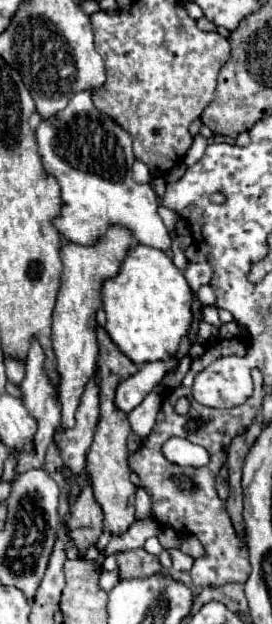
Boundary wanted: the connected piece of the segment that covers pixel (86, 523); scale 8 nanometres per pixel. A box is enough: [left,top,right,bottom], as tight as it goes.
[69,484,103,554]

